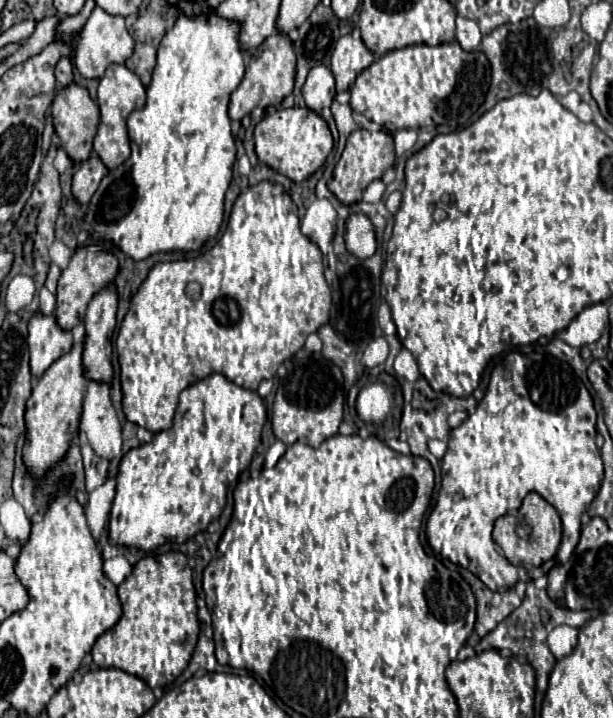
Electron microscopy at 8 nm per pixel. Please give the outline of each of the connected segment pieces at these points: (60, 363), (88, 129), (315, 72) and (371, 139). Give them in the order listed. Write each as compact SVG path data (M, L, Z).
M76 342L70 352L60 356L38 380L32 390L32 396L26 406L26 448L24 462L36 474L42 476L48 468L52 468L60 458L64 458L66 450L72 444L72 436L78 430L82 400L86 392L88 378L84 376L82 364L84 342Z
M68 84L56 90L52 106L50 106L50 114L52 114L52 122L56 128L56 134L60 138L62 148L66 150L66 154L74 160L74 162L82 162L86 160L86 156L90 156L92 152L92 138L96 134L96 126L98 126L98 118L100 118L100 110L98 104L90 98L88 90L78 86L78 84Z
M316 66L310 70L310 76L306 78L306 84L302 88L304 102L310 110L320 112L322 108L330 106L334 96L336 96L336 86L334 86L334 76L330 68L326 66Z
M356 130L348 136L348 142L346 142L346 148L334 168L334 176L332 180L328 182L328 188L336 194L336 198L350 206L350 204L356 204L362 200L362 192L364 188L376 180L376 178L382 178L382 174L394 166L394 160L396 160L396 154L394 154L394 142L392 142L392 136L388 136L386 132L378 130L378 132L370 132L370 130Z

